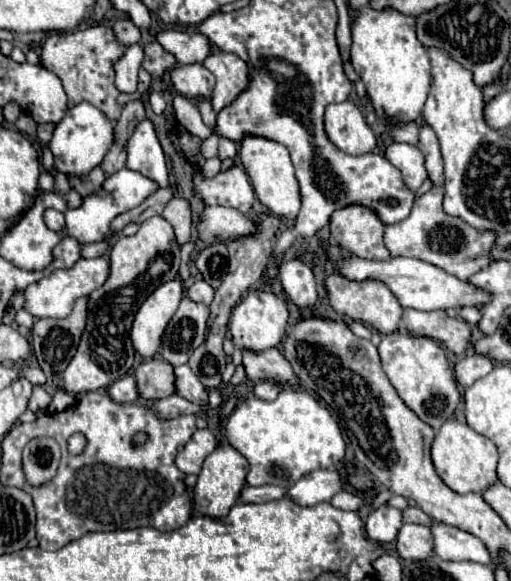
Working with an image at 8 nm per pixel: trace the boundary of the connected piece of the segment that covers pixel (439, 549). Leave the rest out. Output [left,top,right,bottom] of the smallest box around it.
[432,523,492,565]

